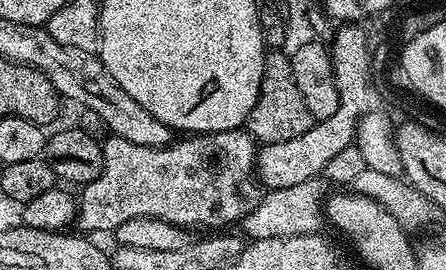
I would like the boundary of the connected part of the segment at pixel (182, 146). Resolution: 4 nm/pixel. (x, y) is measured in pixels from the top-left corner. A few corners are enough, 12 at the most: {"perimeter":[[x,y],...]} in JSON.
{"perimeter":[[247,129],[142,148],[103,139],[75,225],[200,232],[262,197]]}

